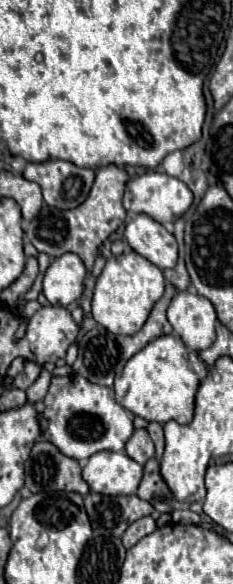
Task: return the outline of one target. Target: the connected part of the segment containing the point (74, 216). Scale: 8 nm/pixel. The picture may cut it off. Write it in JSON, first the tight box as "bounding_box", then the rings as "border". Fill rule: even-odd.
{"bounding_box":[26,165,128,271],"border":[[[108,165],[108,167],[98,169],[96,181],[92,185],[92,191],[88,193],[86,201],[82,205],[78,205],[76,209],[68,209],[68,211],[44,205],[42,211],[38,213],[38,217],[34,217],[34,221],[30,221],[30,225],[26,229],[26,237],[30,239],[30,243],[40,253],[46,253],[50,259],[56,259],[56,257],[60,257],[64,253],[76,253],[76,255],[80,255],[82,261],[84,261],[84,265],[90,271],[92,265],[94,265],[98,247],[126,219],[126,211],[122,207],[122,193],[124,193],[126,181],[128,181],[126,171],[120,169],[120,167],[116,167],[116,165]]]}

